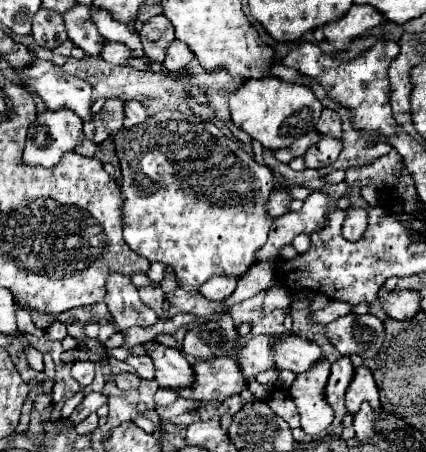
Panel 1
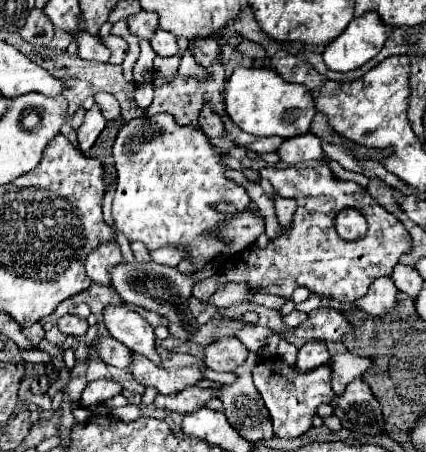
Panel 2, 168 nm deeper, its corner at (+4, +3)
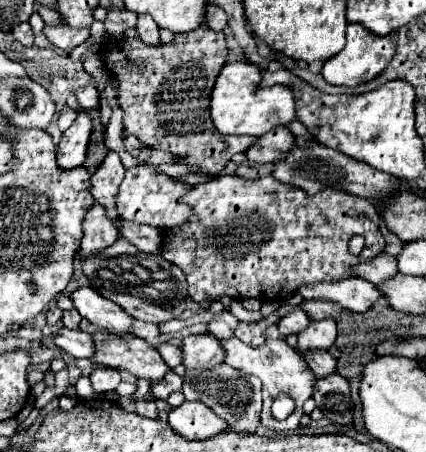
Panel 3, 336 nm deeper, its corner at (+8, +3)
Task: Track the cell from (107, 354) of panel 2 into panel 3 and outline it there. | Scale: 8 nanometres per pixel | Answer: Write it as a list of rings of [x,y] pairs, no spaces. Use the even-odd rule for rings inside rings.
[[[60,329],[58,335],[54,335],[54,343],[64,349],[66,353],[78,357],[78,359],[90,359],[96,353],[96,345],[90,333],[84,333],[80,329],[70,331],[70,329]]]

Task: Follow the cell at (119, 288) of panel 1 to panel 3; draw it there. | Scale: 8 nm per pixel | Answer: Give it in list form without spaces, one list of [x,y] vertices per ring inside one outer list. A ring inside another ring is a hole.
[[[94,203],[92,209],[88,211],[88,217],[84,219],[84,237],[78,251],[80,259],[98,255],[104,247],[112,245],[116,239],[118,239],[118,229],[104,215],[104,207]]]

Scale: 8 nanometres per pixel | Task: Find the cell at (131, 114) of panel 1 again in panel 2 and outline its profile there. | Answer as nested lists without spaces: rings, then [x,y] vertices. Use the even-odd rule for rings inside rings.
[[[100,91],[100,93],[94,93],[94,101],[96,101],[96,105],[100,107],[100,111],[104,113],[106,119],[116,119],[120,115],[120,105],[112,95]]]

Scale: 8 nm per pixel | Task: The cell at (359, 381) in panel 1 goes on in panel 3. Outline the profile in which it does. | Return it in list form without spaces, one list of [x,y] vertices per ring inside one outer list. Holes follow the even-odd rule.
[[[324,351],[324,353],[308,353],[308,357],[304,357],[304,359],[308,361],[310,369],[320,379],[326,377],[326,375],[330,375],[330,373],[334,373],[336,371],[336,363],[338,363],[328,351]]]

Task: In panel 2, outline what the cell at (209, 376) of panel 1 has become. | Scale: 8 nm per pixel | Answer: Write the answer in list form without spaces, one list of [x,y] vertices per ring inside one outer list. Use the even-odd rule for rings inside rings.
[[[160,347],[160,365],[148,361],[146,357],[134,355],[136,361],[128,367],[132,377],[144,385],[144,387],[156,387],[162,395],[174,395],[188,385],[196,385],[196,381],[204,379],[202,373],[206,371],[202,359],[196,361],[196,357],[188,353],[172,353],[164,347]]]

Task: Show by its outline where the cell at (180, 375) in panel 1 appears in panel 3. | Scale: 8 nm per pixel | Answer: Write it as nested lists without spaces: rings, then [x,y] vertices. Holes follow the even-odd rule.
[[[80,287],[72,293],[72,301],[74,301],[74,309],[78,309],[78,313],[90,323],[120,337],[132,335],[134,317],[130,317],[120,305],[100,297],[96,289]]]

